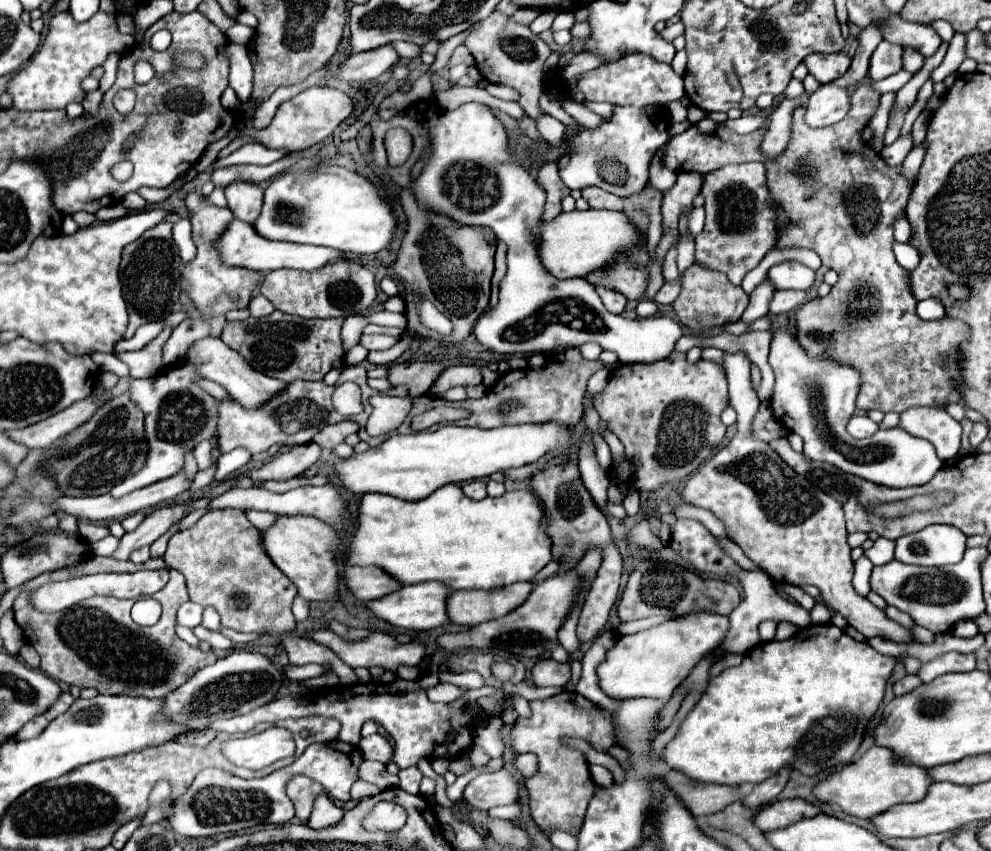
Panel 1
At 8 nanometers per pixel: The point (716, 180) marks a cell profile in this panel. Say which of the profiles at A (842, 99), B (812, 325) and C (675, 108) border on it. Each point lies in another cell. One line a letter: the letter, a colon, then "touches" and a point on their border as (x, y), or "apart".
A: apart
B: touches (751, 161)
C: apart

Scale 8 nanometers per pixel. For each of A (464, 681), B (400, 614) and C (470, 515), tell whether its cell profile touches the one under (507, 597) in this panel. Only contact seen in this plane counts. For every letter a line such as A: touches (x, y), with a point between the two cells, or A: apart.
A: apart
B: touches (447, 607)
C: touches (493, 588)

